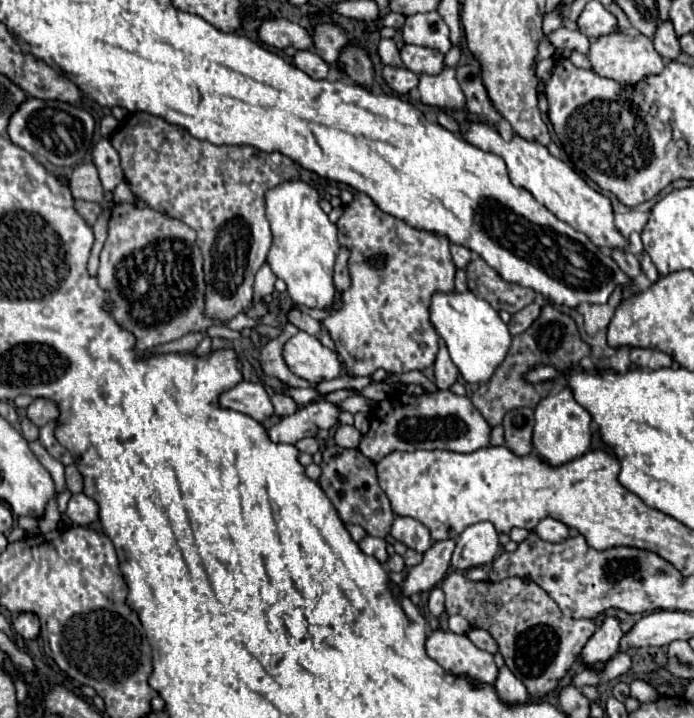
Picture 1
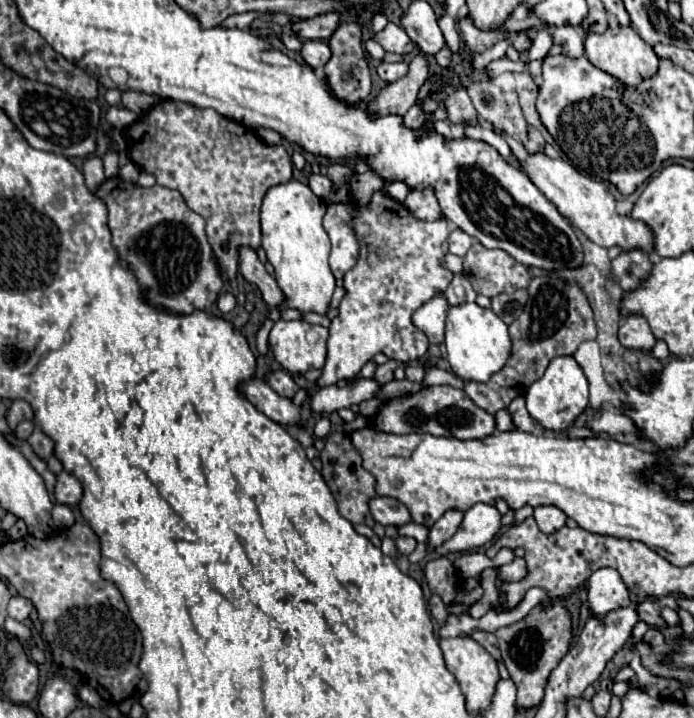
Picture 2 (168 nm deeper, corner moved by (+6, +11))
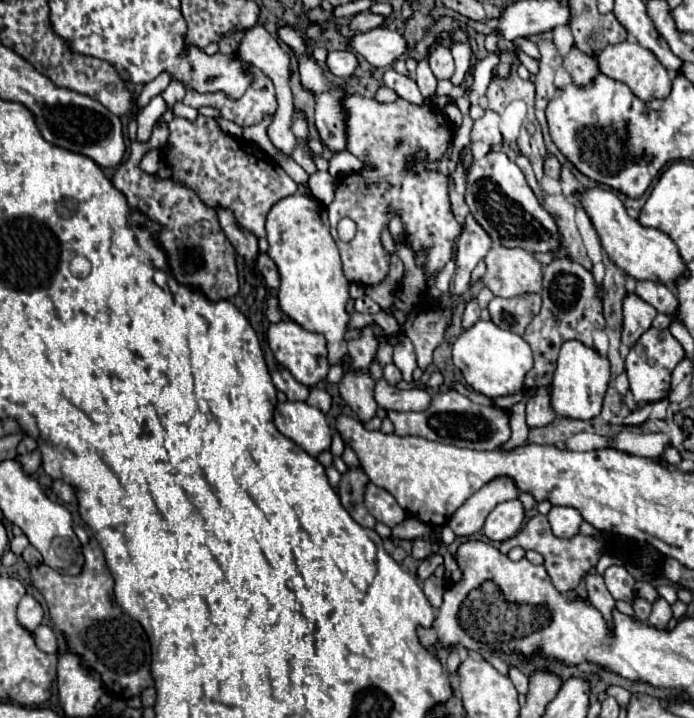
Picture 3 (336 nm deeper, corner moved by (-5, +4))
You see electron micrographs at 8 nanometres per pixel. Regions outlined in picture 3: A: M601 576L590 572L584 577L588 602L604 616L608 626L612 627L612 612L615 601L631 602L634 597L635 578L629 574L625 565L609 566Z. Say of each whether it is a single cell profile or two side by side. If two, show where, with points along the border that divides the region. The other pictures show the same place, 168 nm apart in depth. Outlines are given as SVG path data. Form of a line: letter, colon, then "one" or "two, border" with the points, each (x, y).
A: two, border (602, 575), (606, 590), (616, 599)

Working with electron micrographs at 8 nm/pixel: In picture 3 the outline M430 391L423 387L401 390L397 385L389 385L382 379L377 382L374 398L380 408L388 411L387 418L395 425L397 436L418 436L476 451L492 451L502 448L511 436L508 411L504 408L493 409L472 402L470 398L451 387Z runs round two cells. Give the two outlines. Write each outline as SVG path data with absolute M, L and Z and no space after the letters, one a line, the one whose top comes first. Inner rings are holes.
M382 379L375 385L374 398L379 407L387 411L420 412L431 405L432 393L425 386L401 390Z
M451 387L434 391L429 408L420 412L388 411L387 418L395 425L397 436L418 436L439 442L476 451L492 451L502 448L511 436L508 411L504 408L493 409L472 402L470 398Z

